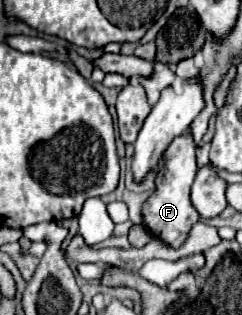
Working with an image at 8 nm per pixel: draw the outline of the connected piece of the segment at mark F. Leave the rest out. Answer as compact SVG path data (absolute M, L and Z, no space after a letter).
M188 133L176 137L176 141L172 141L172 145L166 149L164 161L160 165L160 177L158 177L158 185L156 185L156 193L146 201L144 205L144 223L148 225L148 229L162 239L164 243L172 245L172 247L180 247L192 225L200 221L198 211L192 207L190 203L190 185L196 177L196 145L192 141L192 137Z

